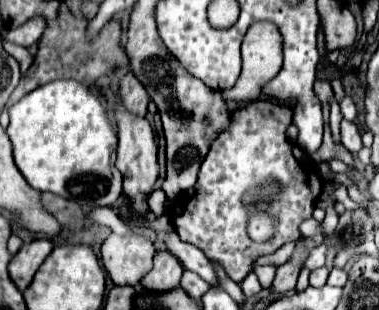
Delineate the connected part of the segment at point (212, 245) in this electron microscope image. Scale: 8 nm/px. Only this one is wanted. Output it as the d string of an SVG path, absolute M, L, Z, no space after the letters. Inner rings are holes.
M257 100L235 110L233 124L213 140L201 164L193 194L187 196L187 202L179 200L173 206L173 224L179 238L201 248L209 260L217 260L237 284L241 284L241 280L251 272L251 264L257 256L271 254L285 242L301 238L299 224L313 214L315 202L321 194L323 182L315 174L309 154L285 134L289 122L291 110L287 104L279 106L267 100ZM265 186L279 186L279 192L261 198L257 206L263 212L269 212L277 224L271 240L259 244L247 234L249 208L243 202L243 196L249 190L261 190Z

